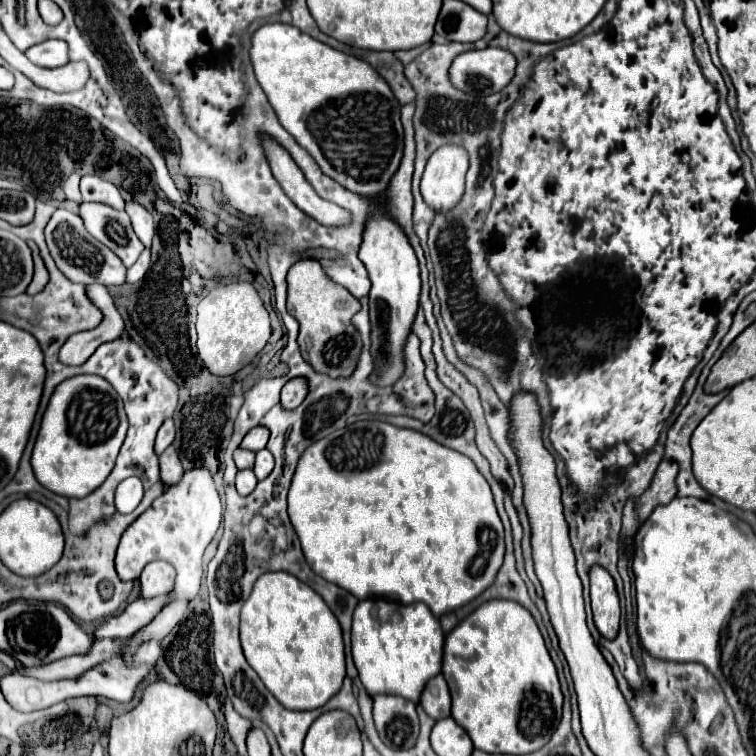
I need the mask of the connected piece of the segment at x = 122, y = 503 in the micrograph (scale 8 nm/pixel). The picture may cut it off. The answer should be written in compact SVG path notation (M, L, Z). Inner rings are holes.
M127 477L125 481L119 483L117 493L115 493L115 507L119 513L131 513L143 499L143 483L139 477Z

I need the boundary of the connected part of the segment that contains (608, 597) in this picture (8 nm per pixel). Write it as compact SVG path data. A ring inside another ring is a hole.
M589 567L591 579L591 609L593 621L605 639L615 639L619 631L619 595L613 577L601 567Z

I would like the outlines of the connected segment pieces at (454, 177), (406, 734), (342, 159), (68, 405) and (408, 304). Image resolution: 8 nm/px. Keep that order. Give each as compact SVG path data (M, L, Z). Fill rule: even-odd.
M443 145L431 155L421 179L421 195L435 213L447 213L459 203L467 167L467 151L459 145Z
M397 695L373 697L373 719L381 741L391 749L409 749L419 735L415 703Z
M287 23L261 25L251 37L249 57L255 77L275 109L281 125L295 137L295 141L311 153L321 171L333 177L343 187L375 197L383 193L391 175L399 167L403 153L403 127L399 119L399 101L393 97L389 85L365 61L345 55L311 35Z
M75 375L59 383L43 413L31 455L37 481L63 497L85 497L111 473L127 433L123 401L113 385L99 375Z
M375 215L367 221L365 231L363 231L363 243L359 249L359 259L363 261L369 279L371 279L371 291L369 291L369 321L371 321L371 357L373 357L373 373L369 375L369 381L377 387L389 387L393 385L405 371L405 357L403 357L403 349L405 349L405 341L407 335L411 333L413 321L417 317L417 309L419 309L419 297L421 297L421 279L419 279L419 265L417 265L417 257L413 247L409 245L407 237L403 231L399 231L399 225L395 221L391 221L385 215Z

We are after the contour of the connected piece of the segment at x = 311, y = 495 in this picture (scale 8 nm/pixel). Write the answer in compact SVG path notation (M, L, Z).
M357 421L353 425L333 431L331 435L323 437L321 441L315 441L299 457L297 469L291 479L287 501L289 501L289 519L301 541L301 549L303 549L303 555L305 555L305 561L309 563L309 567L325 581L333 581L335 585L353 593L357 599L393 597L395 601L405 603L405 605L423 601L431 609L431 613L441 617L441 615L455 611L457 607L469 603L483 589L487 589L491 585L491 581L495 579L499 565L503 563L503 553L505 553L503 525L497 515L489 483L477 471L475 463L469 457L465 457L453 449L447 449L445 445L439 445L437 441L433 441L431 437L427 437L415 429L395 427L385 421Z

